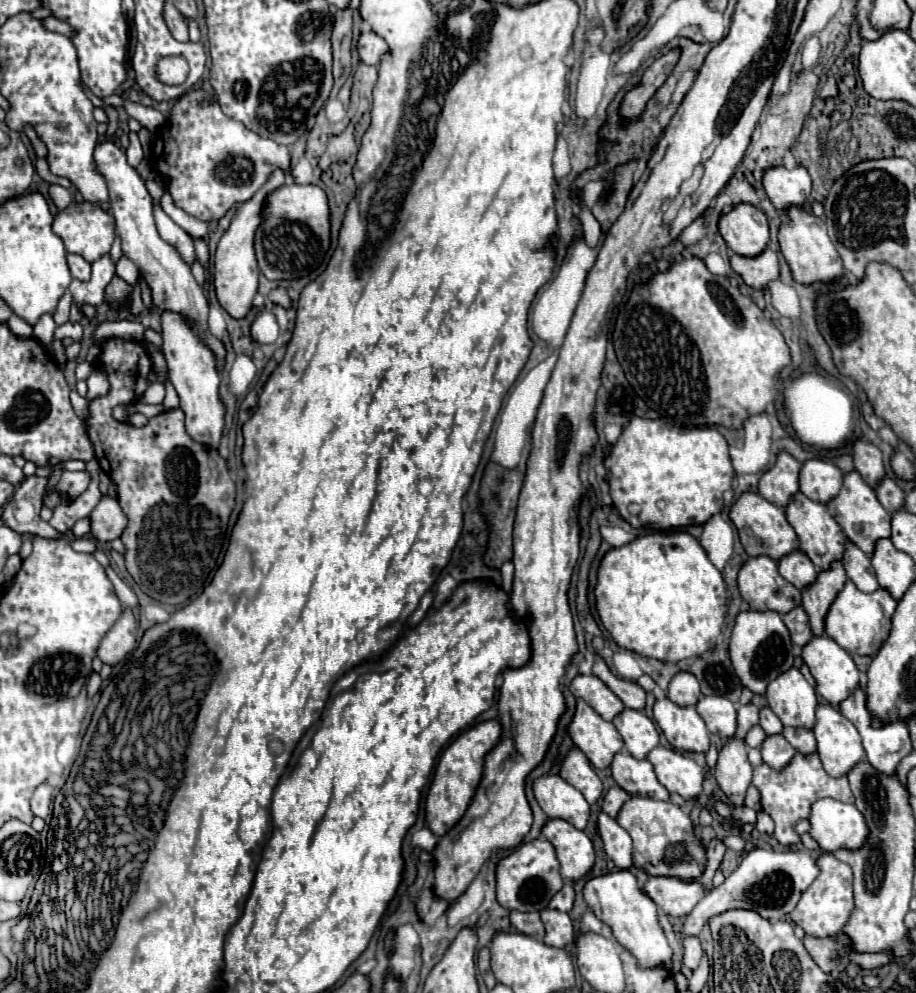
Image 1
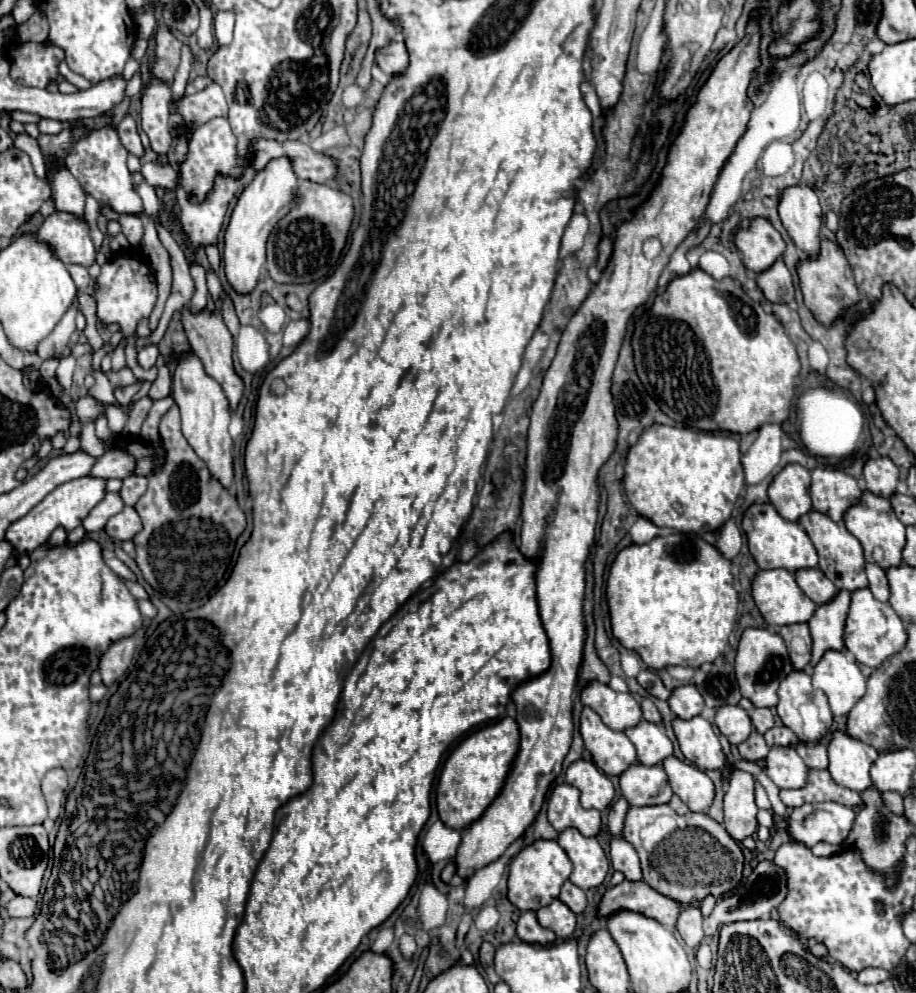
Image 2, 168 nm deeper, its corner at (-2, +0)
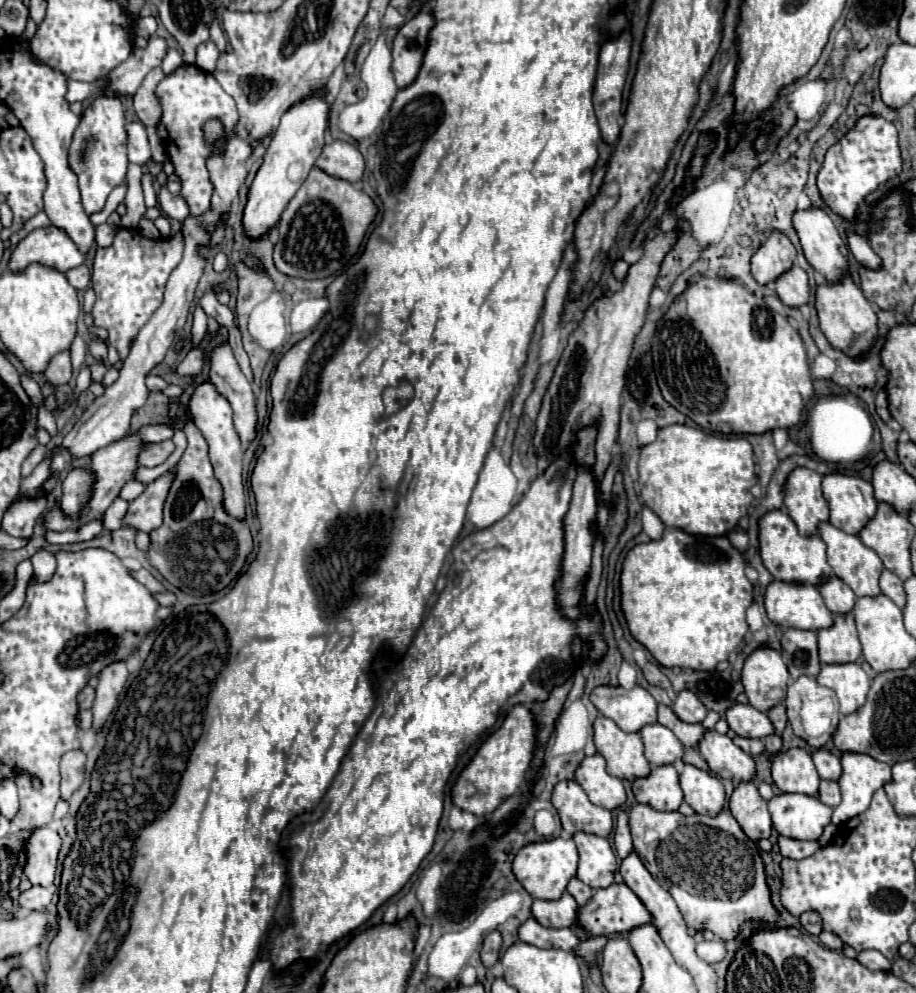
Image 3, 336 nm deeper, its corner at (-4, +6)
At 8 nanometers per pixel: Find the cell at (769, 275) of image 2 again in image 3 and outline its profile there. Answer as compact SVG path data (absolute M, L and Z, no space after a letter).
M794 264L788 272L784 272L784 276L780 276L780 280L776 280L776 292L786 306L800 308L808 304L810 284L806 272Z

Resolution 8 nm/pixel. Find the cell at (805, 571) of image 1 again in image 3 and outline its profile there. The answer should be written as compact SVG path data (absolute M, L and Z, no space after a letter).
M832 576L828 578L828 582L824 582L822 586L818 586L824 604L828 606L828 610L834 616L844 616L850 614L854 604L856 604L856 594L852 592L852 588L848 588L848 584L840 582L840 578Z

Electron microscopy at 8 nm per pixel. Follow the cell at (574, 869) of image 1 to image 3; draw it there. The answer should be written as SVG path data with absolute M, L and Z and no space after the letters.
M576 832L574 842L580 854L578 878L596 890L610 886L614 882L614 872L618 868L616 854L610 842L606 838L586 832Z

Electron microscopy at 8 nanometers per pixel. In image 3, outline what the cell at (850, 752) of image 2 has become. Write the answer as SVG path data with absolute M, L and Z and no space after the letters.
M842 754L844 774L838 780L842 790L842 802L834 808L832 822L838 826L848 818L862 814L878 788L892 780L892 770L888 764L874 760L866 754Z

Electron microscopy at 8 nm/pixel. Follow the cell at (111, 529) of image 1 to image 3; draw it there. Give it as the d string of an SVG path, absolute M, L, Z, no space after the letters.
M166 472L154 482L150 482L148 488L134 502L130 502L130 510L124 518L126 526L144 532L152 532L154 528L158 528L162 524L162 506L166 502L172 480L174 474Z

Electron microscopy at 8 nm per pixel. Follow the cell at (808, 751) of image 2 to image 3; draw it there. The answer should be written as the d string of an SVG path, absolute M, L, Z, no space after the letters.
M816 750L812 754L812 760L816 764L816 770L822 780L838 780L842 776L842 764L840 756L836 752L826 752L826 750Z

